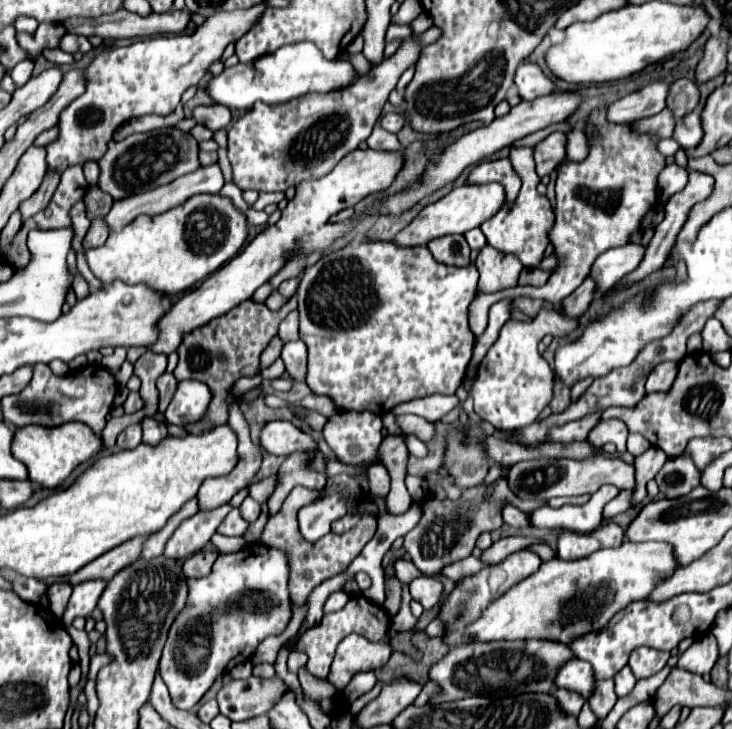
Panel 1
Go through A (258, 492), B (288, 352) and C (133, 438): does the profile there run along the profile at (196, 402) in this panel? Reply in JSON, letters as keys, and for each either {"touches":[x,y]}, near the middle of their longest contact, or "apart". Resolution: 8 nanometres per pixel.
{"A":"apart","B":"apart","C":"apart"}

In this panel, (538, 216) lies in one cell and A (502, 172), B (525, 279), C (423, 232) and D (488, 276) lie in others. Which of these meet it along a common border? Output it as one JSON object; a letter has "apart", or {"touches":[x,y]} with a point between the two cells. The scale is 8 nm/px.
{"A":{"touches":[519,177]},"B":{"touches":[530,267]},"C":{"touches":[493,214]},"D":{"touches":[506,254]}}

